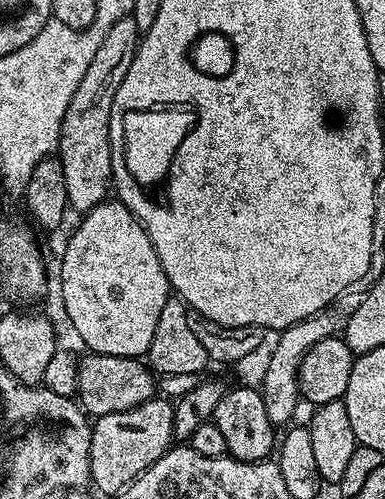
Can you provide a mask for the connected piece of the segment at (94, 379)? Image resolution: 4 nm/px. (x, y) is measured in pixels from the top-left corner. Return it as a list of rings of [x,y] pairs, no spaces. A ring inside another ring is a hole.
[[[87,353],[79,359],[75,395],[79,406],[88,416],[121,413],[156,398],[157,379],[150,366],[139,359]]]

